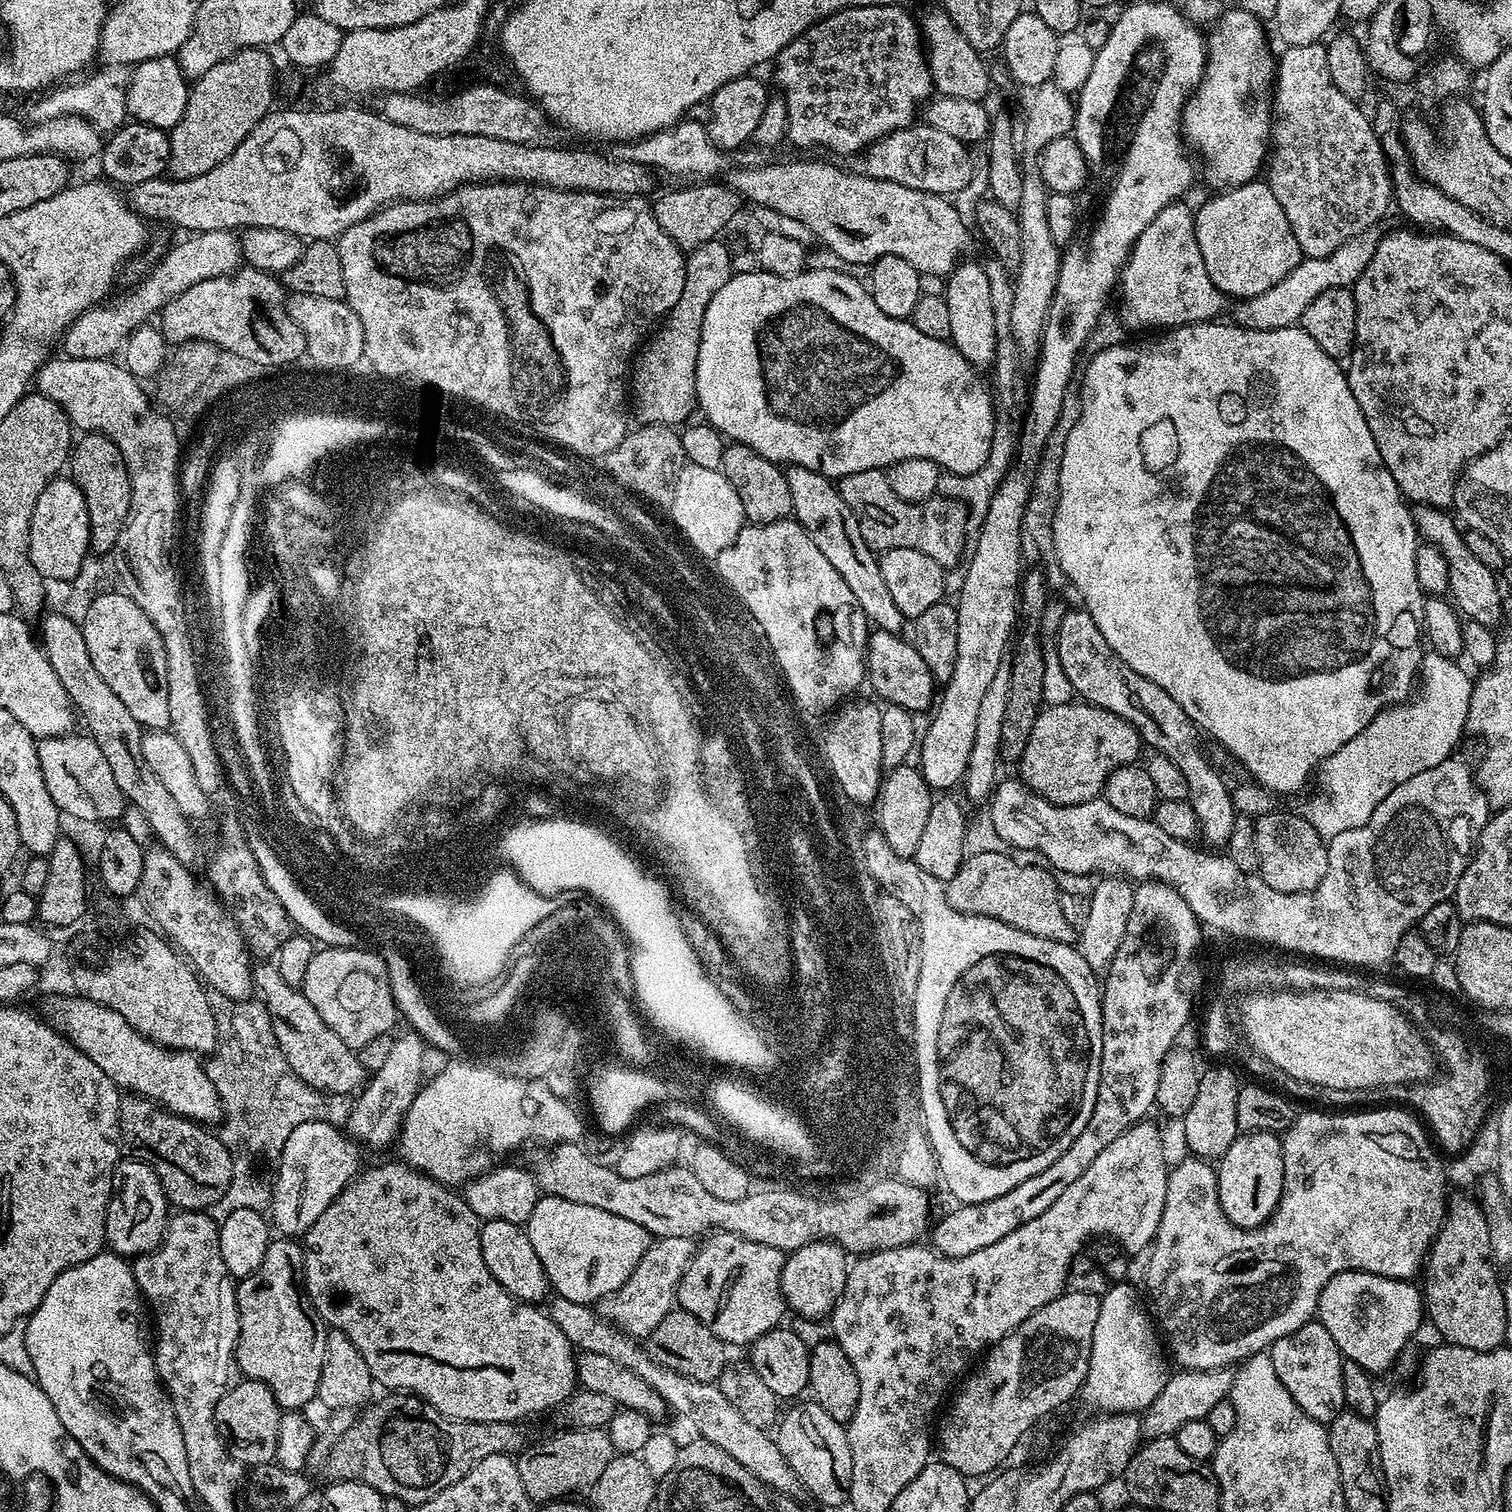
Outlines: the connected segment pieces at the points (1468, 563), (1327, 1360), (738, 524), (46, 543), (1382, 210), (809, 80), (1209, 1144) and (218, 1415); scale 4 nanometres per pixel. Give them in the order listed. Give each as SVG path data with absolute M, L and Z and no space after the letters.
M1417 507L1414 512L1416 531L1427 543L1444 552L1448 563L1448 592L1457 609L1469 620L1477 620L1489 626L1499 625L1502 620L1502 591L1496 585L1497 573L1482 566L1482 562L1470 554L1470 546L1466 546L1464 541L1464 532L1448 514L1443 508Z
M1309 1322L1303 1324L1294 1334L1286 1334L1286 1338L1278 1338L1272 1343L1270 1355L1274 1362L1274 1371L1278 1378L1282 1378L1282 1386L1290 1390L1290 1398L1302 1406L1302 1410L1310 1418L1314 1418L1320 1424L1325 1426L1331 1424L1334 1418L1338 1418L1341 1412L1345 1411L1345 1402L1343 1398L1342 1372L1344 1357L1340 1355L1338 1346L1334 1338L1330 1338L1330 1330L1318 1322Z
M685 463L676 479L670 511L676 523L675 531L686 541L687 547L701 558L715 558L746 527L742 502L738 502L734 486L730 486L719 468L705 470L702 466Z
M71 478L51 480L38 497L34 518L30 518L30 562L44 579L73 580L90 556L90 542L90 514L82 490Z
M1316 42L1306 44L1306 46L1286 46L1282 51L1284 52L1281 58L1279 56L1276 62L1274 78L1274 119L1270 133L1270 159L1266 164L1266 183L1270 186L1270 190L1274 190L1274 198L1278 198L1283 212L1286 213L1286 219L1290 221L1290 230L1294 230L1294 238L1298 238L1301 253L1307 258L1326 258L1326 254L1332 254L1338 246L1342 246L1342 242L1362 234L1368 228L1377 227L1381 223L1379 220L1387 214L1388 207L1390 209L1393 207L1390 165L1378 142L1369 113L1364 113L1356 105L1359 103L1353 97L1342 94L1342 90L1338 90L1338 86L1334 86L1334 78L1330 78L1330 66L1326 66L1325 45Z
M890 2L886 6L862 6L861 8L844 8L841 12L835 12L824 17L814 26L810 26L799 36L794 38L782 49L774 61L776 67L776 84L779 95L786 102L786 114L788 115L787 143L797 144L800 148L829 148L832 152L841 152L842 155L851 157L869 148L876 140L881 140L886 134L890 134L899 128L907 128L917 119L918 109L933 95L931 68L928 65L928 53L922 39L920 25L917 17L912 17L904 8L899 8L896 2Z
M1207 1068L1200 1073L1198 1095L1194 1097L1190 1110L1182 1118L1184 1124L1184 1140L1188 1143L1187 1151L1191 1155L1209 1162L1219 1161L1221 1156L1230 1150L1240 1132L1236 1111L1238 1110L1238 1094L1242 1080L1236 1077L1232 1068Z
M241 1378L214 1406L214 1422L228 1452L246 1466L271 1464L278 1450L278 1426L282 1409L270 1386L257 1380Z

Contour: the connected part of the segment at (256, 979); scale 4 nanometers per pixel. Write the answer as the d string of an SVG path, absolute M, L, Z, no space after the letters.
M257 963L252 970L252 980L260 1003L270 1014L274 1038L278 1038L282 1054L286 1054L290 1070L294 1070L302 1082L321 1094L333 1092L336 1096L363 1089L370 1074L362 1066L359 1055L346 1042L342 1042L342 1038L338 1038L338 1034L334 1034L326 1022L322 1022L322 1014L310 1006L310 998L306 998L300 988L290 986L290 982L282 979L275 963Z

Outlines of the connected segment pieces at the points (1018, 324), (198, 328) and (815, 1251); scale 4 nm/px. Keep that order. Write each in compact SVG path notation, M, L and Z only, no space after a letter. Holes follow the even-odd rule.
M1056 82L1040 85L1031 93L1032 101L1028 104L1028 116L1023 117L1026 138L1022 142L1023 175L1022 196L1020 205L1014 210L1016 220L1020 224L1020 254L1016 268L1016 289L1010 292L1010 326L1014 342L1018 346L1021 357L1032 362L1039 357L1040 343L1044 337L1044 326L1048 322L1050 302L1054 296L1058 274L1060 273L1061 245L1050 238L1050 226L1046 223L1046 202L1050 195L1037 161L1040 152L1054 138L1069 135L1076 123L1076 105L1073 97L1067 96ZM1028 163L1028 165L1027 165Z
M251 266L241 267L230 276L206 278L204 282L182 290L182 294L178 294L178 298L171 300L164 311L159 313L158 327L164 333L164 339L172 346L179 346L191 340L205 340L232 355L250 354L251 357L266 362L283 361L287 366L294 365L295 360L299 356L303 357L306 352L304 334L298 322L294 322L294 318L288 313L283 283L273 273L260 272Z
M819 1240L802 1246L784 1261L780 1285L785 1305L791 1311L793 1308L797 1317L817 1321L827 1317L831 1313L832 1307L840 1301L840 1295L846 1286L849 1267L849 1253L830 1240Z

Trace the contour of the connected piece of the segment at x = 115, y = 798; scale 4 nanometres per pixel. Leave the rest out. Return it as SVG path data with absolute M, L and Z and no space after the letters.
M76 735L45 736L37 743L38 762L42 762L46 790L50 790L50 798L54 798L65 817L73 816L88 824L100 824L103 820L119 821L126 811L126 801L118 782L114 782L114 773L92 737Z

